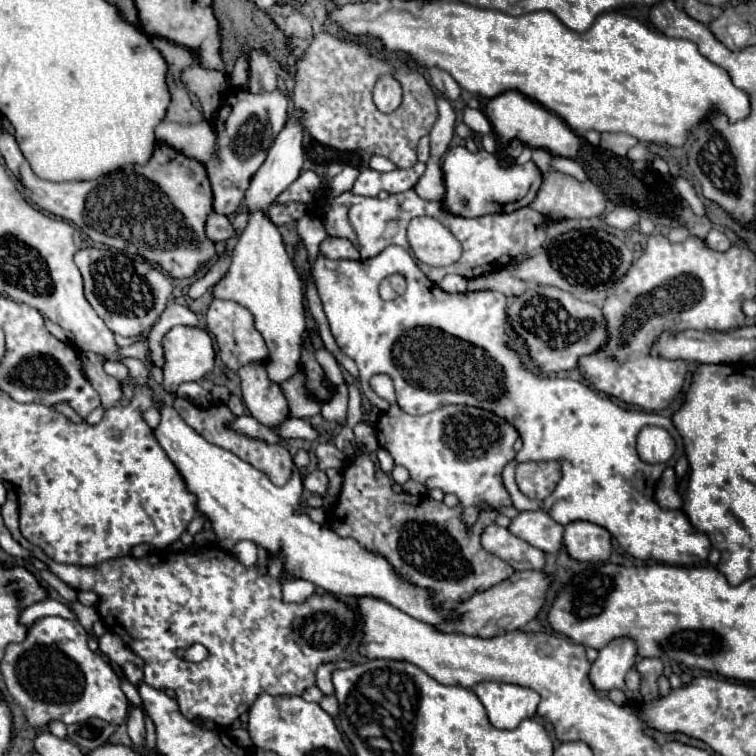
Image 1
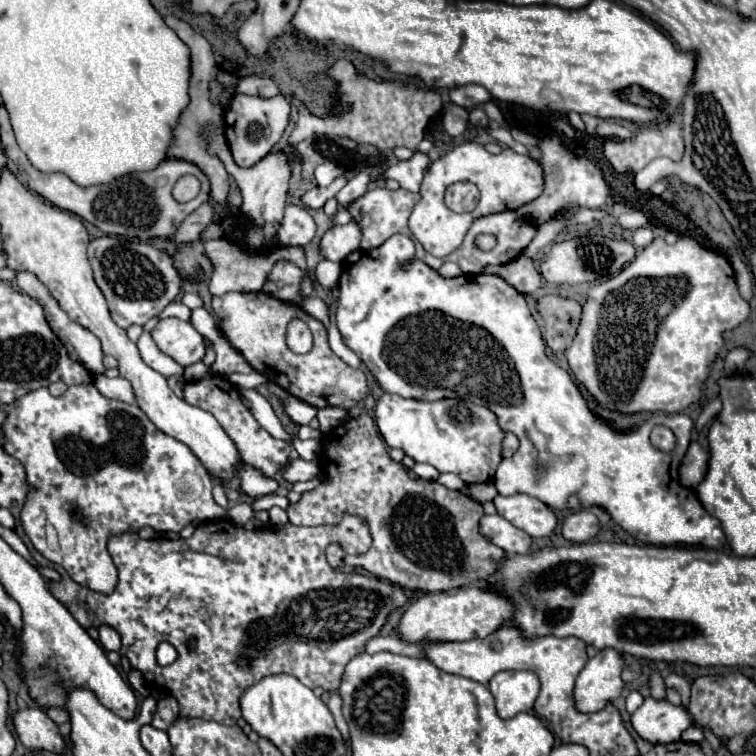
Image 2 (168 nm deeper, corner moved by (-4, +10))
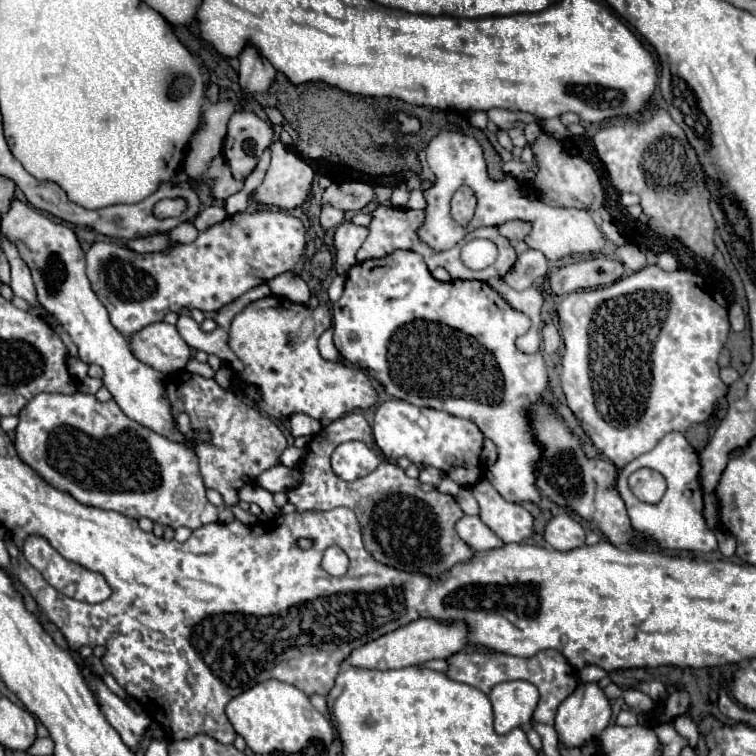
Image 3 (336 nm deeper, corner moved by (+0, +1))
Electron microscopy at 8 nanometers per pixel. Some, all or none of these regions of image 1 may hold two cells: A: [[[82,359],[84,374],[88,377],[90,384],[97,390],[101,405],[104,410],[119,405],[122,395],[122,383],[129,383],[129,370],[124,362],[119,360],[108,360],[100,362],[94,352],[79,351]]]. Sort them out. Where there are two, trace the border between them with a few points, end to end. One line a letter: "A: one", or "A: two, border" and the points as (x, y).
A: two, border (103, 363), (103, 368), (122, 382)

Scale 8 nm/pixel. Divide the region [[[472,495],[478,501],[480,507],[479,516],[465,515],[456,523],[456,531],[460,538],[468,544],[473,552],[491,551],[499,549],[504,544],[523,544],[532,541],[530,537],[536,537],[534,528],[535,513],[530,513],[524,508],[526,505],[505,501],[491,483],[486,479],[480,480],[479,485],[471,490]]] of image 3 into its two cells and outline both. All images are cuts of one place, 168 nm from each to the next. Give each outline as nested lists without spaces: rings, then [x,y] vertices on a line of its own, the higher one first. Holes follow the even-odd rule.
[[[486,479],[480,480],[471,493],[478,501],[480,519],[504,544],[528,543],[530,537],[536,537],[536,515],[526,511],[526,505],[505,501]]]
[[[465,515],[456,523],[460,538],[468,544],[473,552],[491,551],[504,547],[504,541],[492,532],[479,516]]]

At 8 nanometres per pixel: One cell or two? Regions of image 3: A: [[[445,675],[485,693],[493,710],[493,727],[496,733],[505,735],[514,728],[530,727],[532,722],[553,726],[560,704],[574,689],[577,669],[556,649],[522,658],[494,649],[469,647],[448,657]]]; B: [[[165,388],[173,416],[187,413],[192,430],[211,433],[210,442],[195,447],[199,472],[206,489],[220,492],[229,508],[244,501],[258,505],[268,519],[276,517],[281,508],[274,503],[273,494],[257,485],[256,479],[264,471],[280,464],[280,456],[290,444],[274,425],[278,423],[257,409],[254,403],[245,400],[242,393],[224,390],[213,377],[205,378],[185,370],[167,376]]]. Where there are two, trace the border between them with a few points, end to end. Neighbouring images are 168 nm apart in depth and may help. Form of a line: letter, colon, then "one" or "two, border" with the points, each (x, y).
A: two, border (488, 695), (489, 691), (503, 680), (530, 681), (539, 694), (531, 717), (533, 721)
B: two, border (255, 482), (248, 482), (238, 492), (239, 500)

